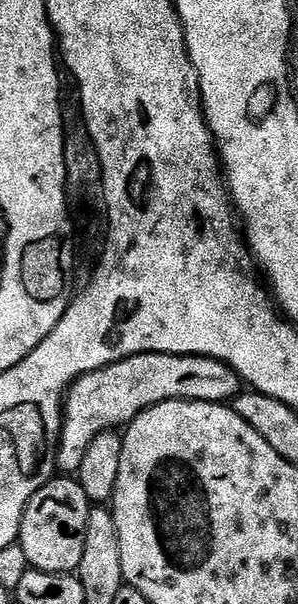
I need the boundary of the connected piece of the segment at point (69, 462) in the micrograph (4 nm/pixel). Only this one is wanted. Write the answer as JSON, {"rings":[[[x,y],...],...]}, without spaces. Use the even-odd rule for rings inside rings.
{"rings":[[[139,354],[129,356],[114,364],[108,364],[86,376],[80,376],[69,388],[63,405],[61,421],[61,438],[55,445],[55,468],[61,474],[75,474],[87,454],[87,446],[99,438],[99,434],[110,430],[121,430],[151,406],[168,400],[198,400],[208,404],[225,404],[232,401],[242,391],[243,381],[225,364],[206,356],[172,356],[171,354]]]}

